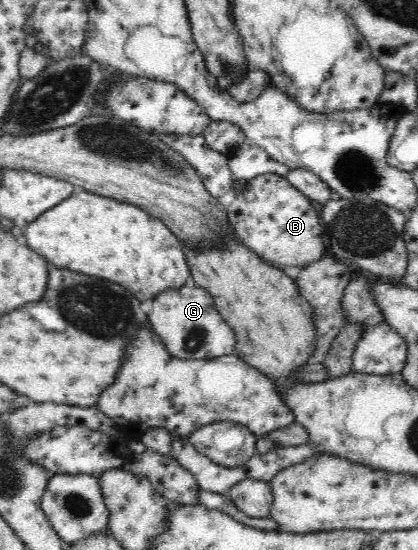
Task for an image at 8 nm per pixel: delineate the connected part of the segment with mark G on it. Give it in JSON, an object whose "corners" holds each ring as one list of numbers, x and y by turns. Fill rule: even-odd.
{"corners":[[198,285,170,288,152,300,149,322,162,344,174,357,183,360,210,360,235,354,236,337,232,327,215,307,213,296]]}

